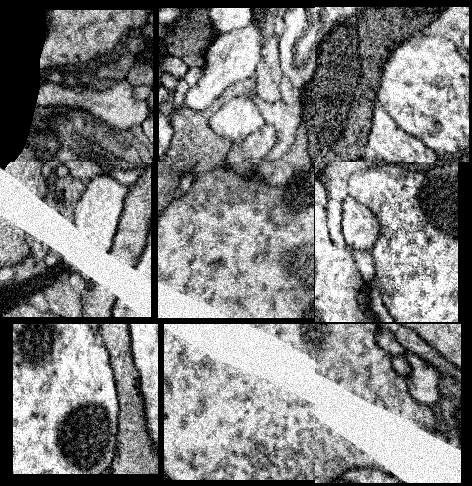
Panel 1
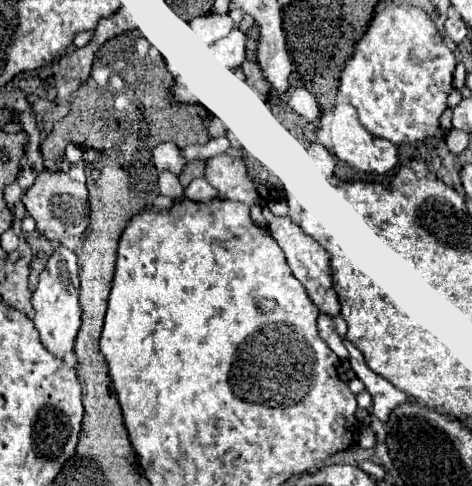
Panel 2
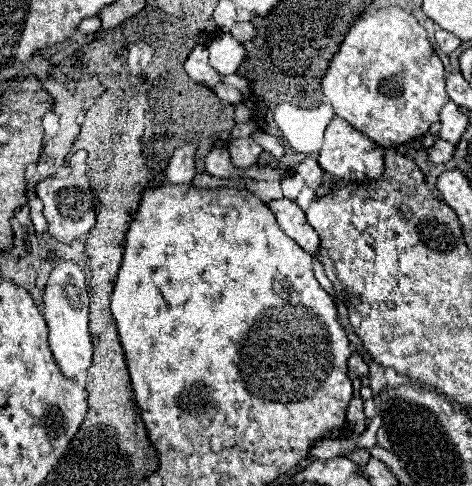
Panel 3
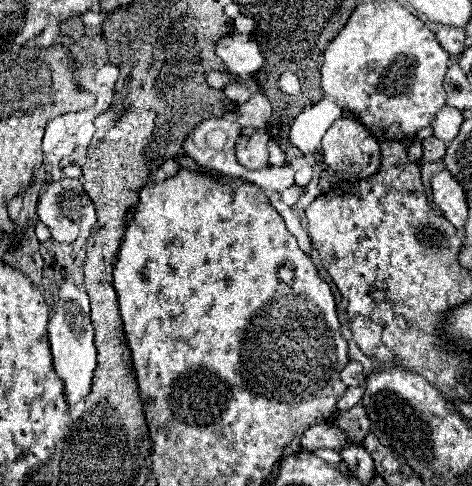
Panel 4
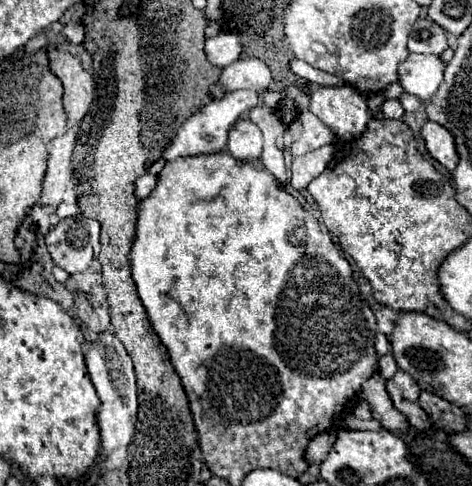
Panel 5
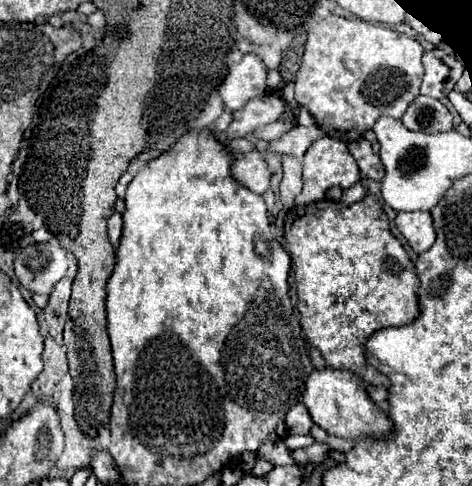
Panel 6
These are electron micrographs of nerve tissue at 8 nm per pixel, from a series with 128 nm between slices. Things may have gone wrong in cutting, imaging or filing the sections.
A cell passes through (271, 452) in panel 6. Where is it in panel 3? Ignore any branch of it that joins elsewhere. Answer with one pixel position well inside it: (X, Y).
(381, 478)

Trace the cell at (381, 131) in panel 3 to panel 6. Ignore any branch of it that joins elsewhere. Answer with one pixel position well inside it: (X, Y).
(354, 71)

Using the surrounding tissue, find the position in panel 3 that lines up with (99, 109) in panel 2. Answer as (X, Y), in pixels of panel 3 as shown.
(109, 99)

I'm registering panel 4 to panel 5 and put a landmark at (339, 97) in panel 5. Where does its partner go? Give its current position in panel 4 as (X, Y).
(355, 129)

